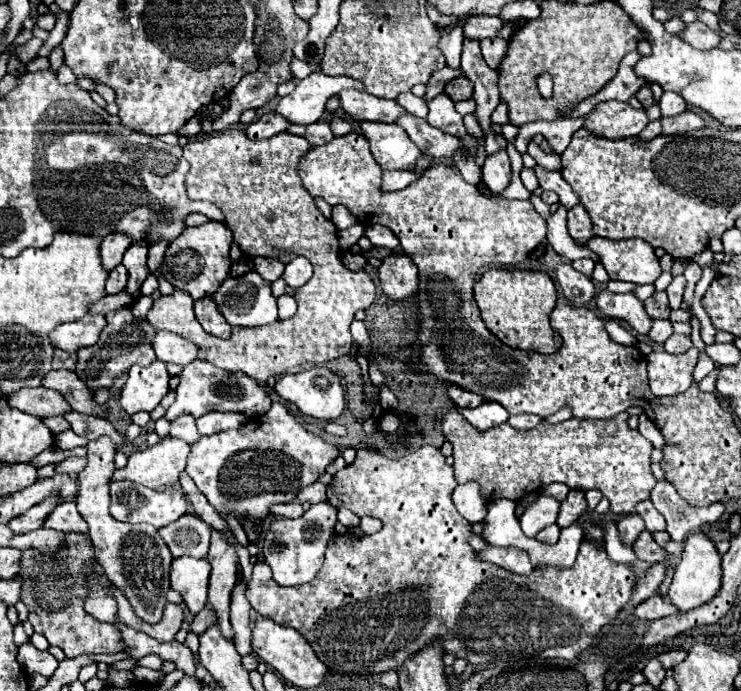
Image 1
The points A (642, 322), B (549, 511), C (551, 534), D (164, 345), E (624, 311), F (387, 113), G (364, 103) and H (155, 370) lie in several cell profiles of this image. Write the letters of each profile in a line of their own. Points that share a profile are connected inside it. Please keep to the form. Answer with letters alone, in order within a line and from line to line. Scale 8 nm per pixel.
A E
B
C
D
F G
H

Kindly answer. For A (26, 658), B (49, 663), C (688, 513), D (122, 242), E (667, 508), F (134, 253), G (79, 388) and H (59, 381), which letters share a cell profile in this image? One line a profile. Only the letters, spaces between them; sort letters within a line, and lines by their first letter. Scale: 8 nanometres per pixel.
A B
C E
D
F
G H

